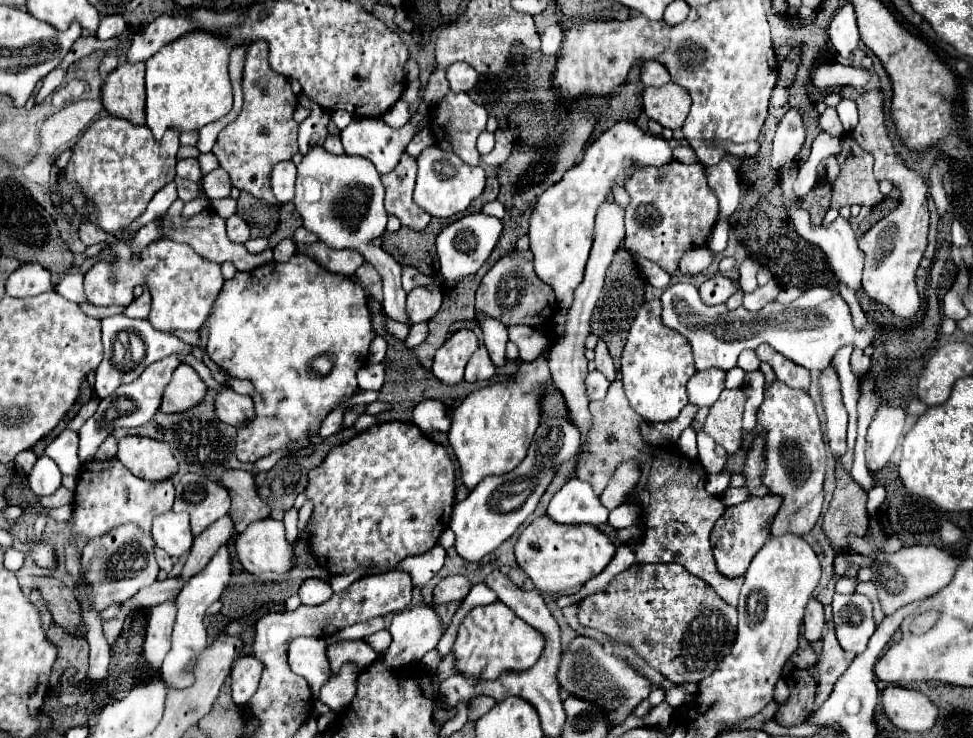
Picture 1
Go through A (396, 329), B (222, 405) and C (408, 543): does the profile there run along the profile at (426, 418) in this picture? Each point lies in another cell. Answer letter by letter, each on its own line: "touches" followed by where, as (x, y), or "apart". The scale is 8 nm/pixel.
A: apart
B: apart
C: touches (419, 429)

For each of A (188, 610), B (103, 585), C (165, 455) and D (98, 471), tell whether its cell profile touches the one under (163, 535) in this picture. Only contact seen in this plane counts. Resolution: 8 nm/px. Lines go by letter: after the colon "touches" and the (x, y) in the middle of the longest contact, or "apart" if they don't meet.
A: apart
B: touches (152, 539)
C: apart
D: touches (156, 516)

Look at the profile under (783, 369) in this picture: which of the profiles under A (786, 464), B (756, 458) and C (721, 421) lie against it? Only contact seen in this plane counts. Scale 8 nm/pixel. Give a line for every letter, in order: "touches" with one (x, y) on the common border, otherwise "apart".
A: touches (790, 386)
B: apart
C: apart

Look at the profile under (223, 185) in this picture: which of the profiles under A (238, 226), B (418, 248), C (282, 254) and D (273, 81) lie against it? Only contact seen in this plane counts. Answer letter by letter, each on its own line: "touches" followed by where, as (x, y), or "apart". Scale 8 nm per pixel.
A: apart
B: apart
C: apart
D: touches (228, 174)

